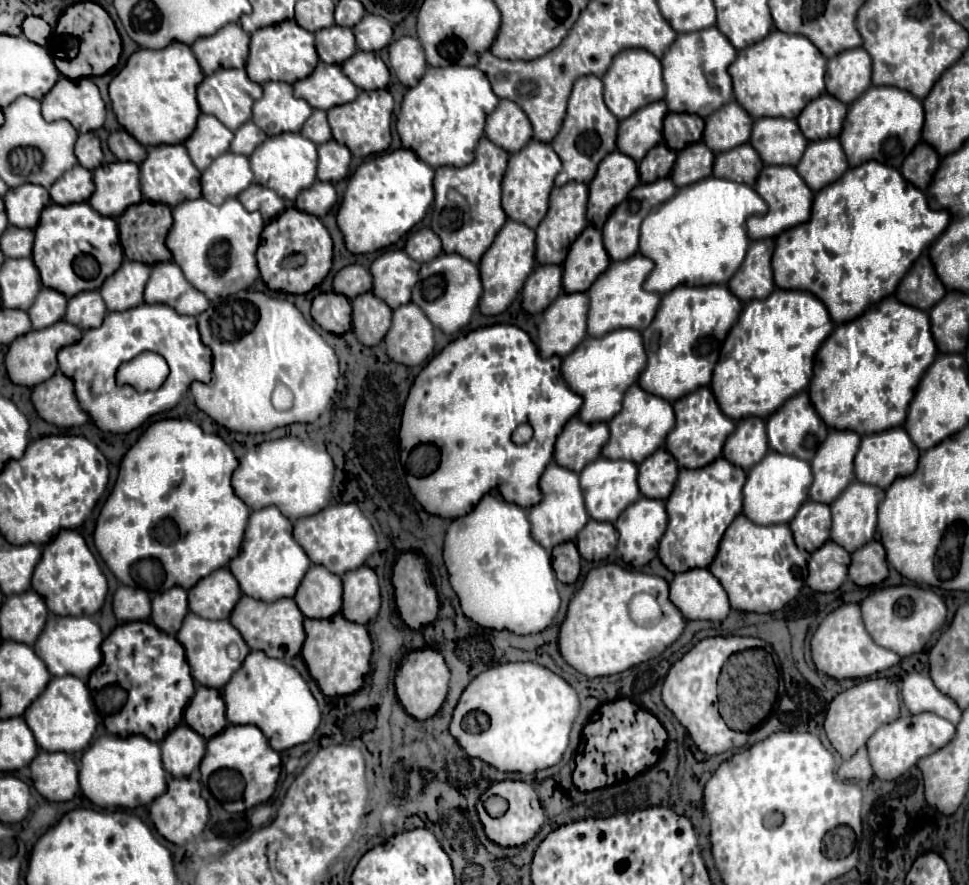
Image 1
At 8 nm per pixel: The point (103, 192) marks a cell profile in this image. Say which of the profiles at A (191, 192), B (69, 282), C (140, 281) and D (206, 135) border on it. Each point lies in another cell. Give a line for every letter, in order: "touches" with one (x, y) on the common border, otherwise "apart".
A: touches (139, 182)
B: touches (99, 212)
C: apart
D: apart

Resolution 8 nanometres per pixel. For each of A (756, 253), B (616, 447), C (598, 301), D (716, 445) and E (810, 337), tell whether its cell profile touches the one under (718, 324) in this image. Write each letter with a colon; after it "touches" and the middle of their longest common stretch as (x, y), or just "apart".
A: touches (734, 294)
B: touches (654, 394)
C: touches (655, 313)
D: touches (691, 392)
E: touches (722, 345)

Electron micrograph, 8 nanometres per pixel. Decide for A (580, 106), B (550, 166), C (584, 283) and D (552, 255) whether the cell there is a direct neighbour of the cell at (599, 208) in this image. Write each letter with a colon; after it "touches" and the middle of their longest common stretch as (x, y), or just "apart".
A: touches (598, 164)
B: apart
C: touches (595, 227)
D: touches (586, 205)

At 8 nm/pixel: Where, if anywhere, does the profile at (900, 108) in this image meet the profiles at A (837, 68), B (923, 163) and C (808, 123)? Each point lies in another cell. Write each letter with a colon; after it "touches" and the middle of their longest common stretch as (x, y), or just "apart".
A: touches (860, 95)
B: touches (908, 154)
C: touches (843, 120)

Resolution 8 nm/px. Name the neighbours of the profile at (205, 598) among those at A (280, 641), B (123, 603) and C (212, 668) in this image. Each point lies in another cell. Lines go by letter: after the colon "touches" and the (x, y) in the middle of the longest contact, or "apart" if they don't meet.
A: touches (234, 605)
B: apart
C: touches (206, 617)

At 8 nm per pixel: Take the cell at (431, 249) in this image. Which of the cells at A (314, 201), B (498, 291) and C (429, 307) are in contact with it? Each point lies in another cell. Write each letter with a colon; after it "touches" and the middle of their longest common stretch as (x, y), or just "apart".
A: apart
B: apart
C: touches (430, 260)

